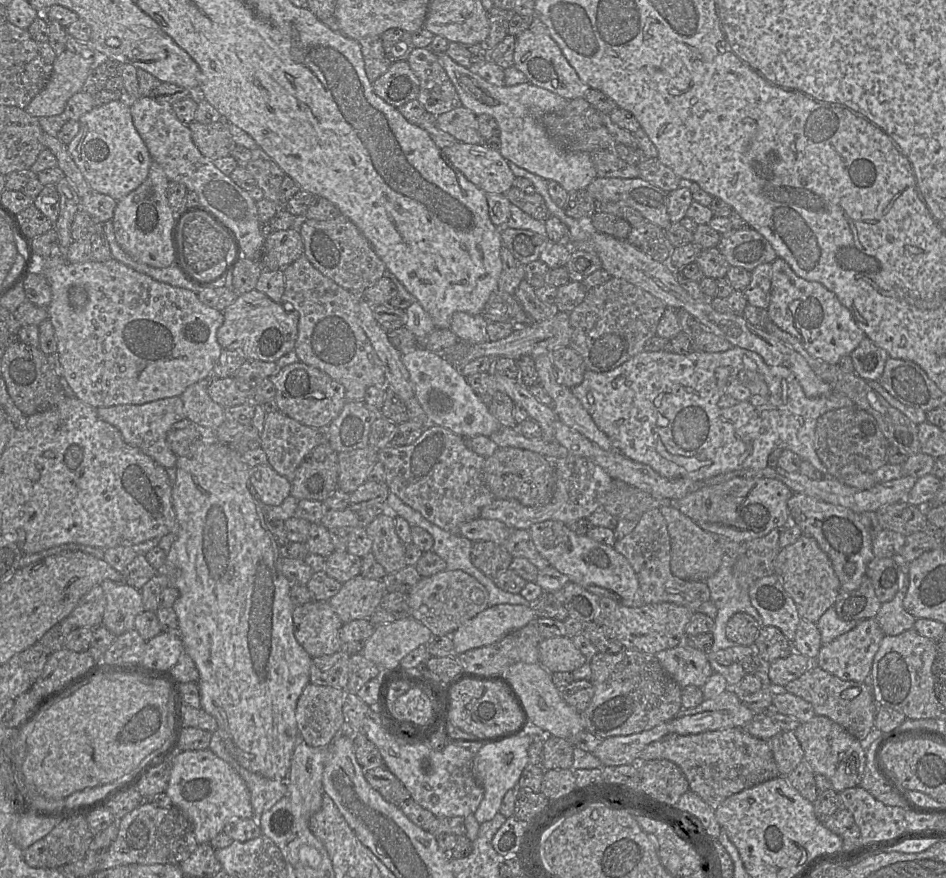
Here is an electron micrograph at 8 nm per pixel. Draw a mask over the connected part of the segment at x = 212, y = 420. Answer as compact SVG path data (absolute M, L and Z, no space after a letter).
M211 378L189 386L180 396L186 418L204 431L215 431L226 421L224 408L214 402L208 394Z

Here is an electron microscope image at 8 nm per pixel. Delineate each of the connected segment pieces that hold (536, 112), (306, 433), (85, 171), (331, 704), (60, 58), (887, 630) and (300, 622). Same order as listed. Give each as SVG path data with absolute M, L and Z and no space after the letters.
M445 52L437 54L437 57L454 85L462 106L477 116L488 114L497 121L501 140L499 152L507 161L547 181L558 182L567 192L586 189L597 177L588 153L564 149L551 138L541 123L541 115L564 109L569 102L567 99L531 83L496 86L476 74L473 67L467 69L457 64Z
M280 411L267 413L261 433L261 448L269 465L288 478L316 446L325 430L305 426Z
M128 101L96 106L79 119L79 124L79 132L67 150L92 190L119 201L147 179L153 159L135 128Z
M308 683L298 698L296 705L296 721L300 739L311 747L327 747L340 733L346 729L346 721L342 712L345 689L330 685Z
M65 50L56 57L48 83L31 100L25 111L34 117L63 113L68 100L82 91L84 82L98 59L97 54L76 54Z
M906 566L906 575L901 588L890 602L881 605L876 616L876 621L886 636L896 636L914 628L916 618L908 613L903 605L908 586L909 575Z
M312 600L293 609L294 635L312 657L341 650L339 630L343 623L328 602Z

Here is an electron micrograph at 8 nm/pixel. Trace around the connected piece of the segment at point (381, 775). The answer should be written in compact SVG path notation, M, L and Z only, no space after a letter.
M384 763L372 769L364 769L364 777L386 801L398 807L411 798L402 782L389 771Z

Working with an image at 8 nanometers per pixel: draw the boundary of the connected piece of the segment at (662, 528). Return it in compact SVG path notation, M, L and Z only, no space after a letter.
M659 508L645 512L636 527L624 538L617 540L613 548L632 566L645 604L674 603L697 612L703 604L711 600L706 582L686 581L672 573L671 540L666 520Z

